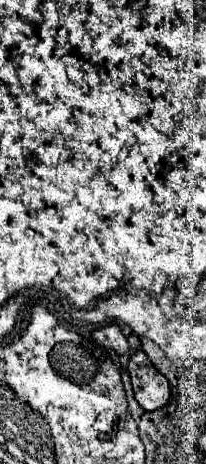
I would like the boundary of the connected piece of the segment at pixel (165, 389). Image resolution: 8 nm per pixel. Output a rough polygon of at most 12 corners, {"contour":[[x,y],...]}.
{"contour":[[144,351],[130,357],[134,395],[146,411],[170,399],[168,379]]}

